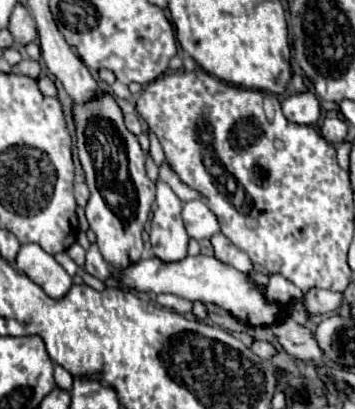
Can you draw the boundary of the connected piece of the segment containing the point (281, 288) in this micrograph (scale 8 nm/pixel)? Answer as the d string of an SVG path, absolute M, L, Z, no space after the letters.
M271 274L269 276L269 284L267 284L267 296L275 302L283 302L283 304L289 304L289 302L295 302L303 296L303 292L291 284L289 280L285 280L283 276L279 274Z

